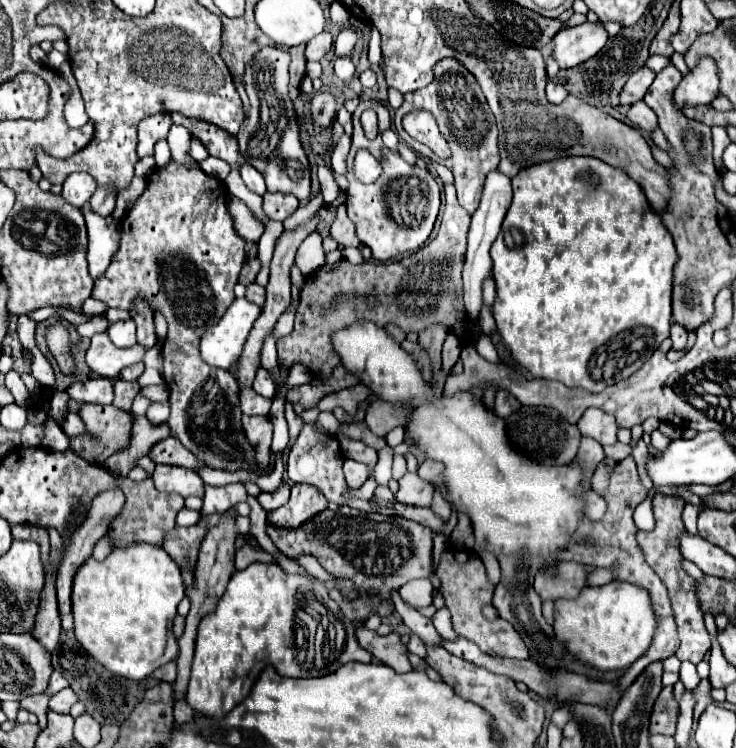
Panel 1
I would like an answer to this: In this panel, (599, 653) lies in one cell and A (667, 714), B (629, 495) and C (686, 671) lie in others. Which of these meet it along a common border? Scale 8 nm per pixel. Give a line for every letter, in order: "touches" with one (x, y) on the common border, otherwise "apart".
A: apart
B: touches (652, 609)
C: apart

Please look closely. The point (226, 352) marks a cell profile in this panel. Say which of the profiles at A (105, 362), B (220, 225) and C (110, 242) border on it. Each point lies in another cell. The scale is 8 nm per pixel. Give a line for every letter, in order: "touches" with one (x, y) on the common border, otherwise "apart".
A: apart
B: touches (201, 337)
C: apart

